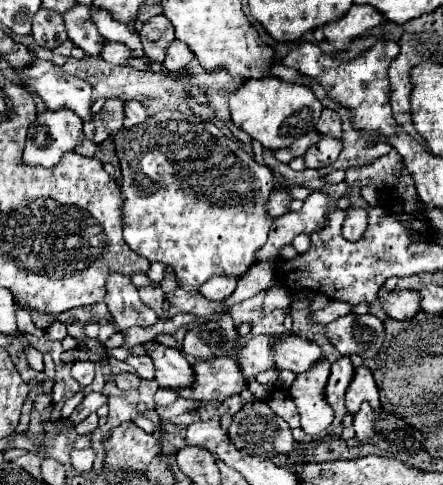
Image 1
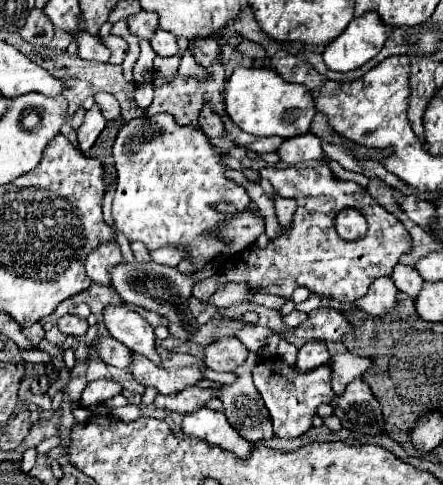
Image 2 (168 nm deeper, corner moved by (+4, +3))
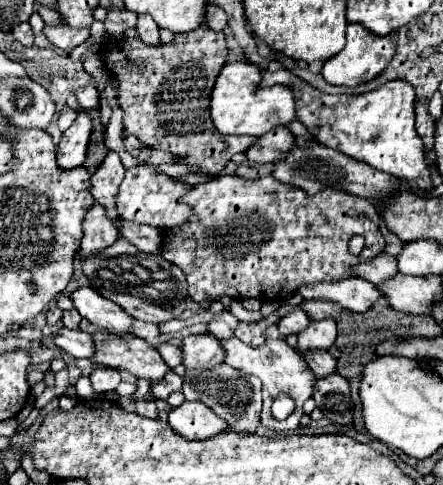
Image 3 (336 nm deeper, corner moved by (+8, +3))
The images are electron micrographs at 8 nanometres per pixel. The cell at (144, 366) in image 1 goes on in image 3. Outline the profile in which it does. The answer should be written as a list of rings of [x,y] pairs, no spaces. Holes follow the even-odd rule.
[[[60,329],[58,335],[54,335],[54,343],[64,349],[66,353],[78,357],[78,359],[90,359],[96,353],[96,345],[90,333],[84,333],[80,329],[70,331],[70,329]]]

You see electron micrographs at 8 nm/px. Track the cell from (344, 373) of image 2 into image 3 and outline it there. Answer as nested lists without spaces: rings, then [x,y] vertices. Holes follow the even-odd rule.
[[[324,351],[324,353],[308,353],[308,357],[304,357],[304,359],[308,361],[310,369],[320,379],[326,377],[326,375],[330,375],[330,373],[334,373],[336,371],[336,363],[338,363],[328,351]]]

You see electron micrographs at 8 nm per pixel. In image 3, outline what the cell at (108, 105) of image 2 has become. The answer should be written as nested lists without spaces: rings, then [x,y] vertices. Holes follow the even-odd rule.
[[[84,87],[84,89],[78,89],[76,91],[76,97],[78,97],[78,103],[82,109],[98,109],[100,107],[100,95],[96,91],[96,87]]]

